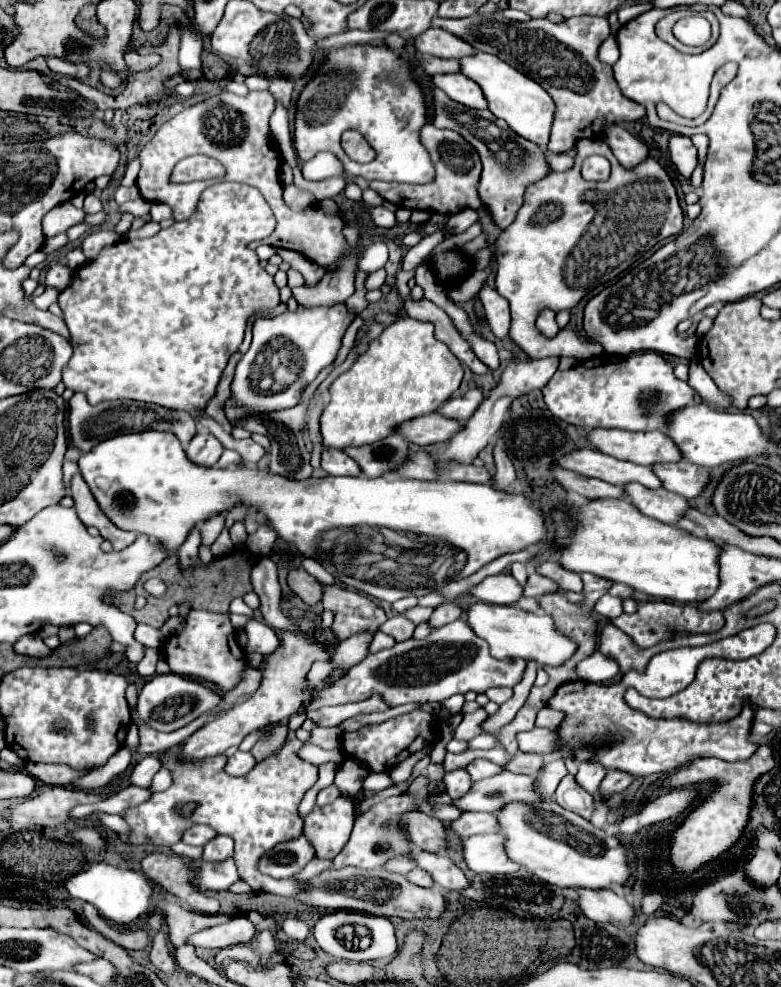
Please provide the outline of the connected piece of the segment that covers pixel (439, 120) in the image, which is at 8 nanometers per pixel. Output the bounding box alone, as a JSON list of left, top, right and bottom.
[428,84,548,230]

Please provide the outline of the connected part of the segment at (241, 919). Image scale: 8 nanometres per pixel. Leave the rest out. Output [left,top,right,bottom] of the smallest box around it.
[186,916,254,950]

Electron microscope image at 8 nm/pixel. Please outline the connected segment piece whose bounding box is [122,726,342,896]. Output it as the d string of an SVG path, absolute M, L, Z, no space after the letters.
M314 728L306 742L292 738L284 746L258 762L254 770L246 776L234 778L224 772L226 756L214 756L204 760L186 760L178 750L166 750L156 758L168 770L172 770L172 786L160 794L152 794L150 800L136 808L122 812L122 818L130 826L130 832L124 836L128 844L152 844L172 848L180 842L182 834L192 828L192 824L208 824L216 834L228 834L236 842L234 860L238 864L238 873L254 892L266 892L288 896L296 892L294 880L274 880L256 870L258 854L272 850L278 842L288 842L300 836L302 820L298 816L298 804L304 792L318 780L318 766L302 760L298 750L302 746L314 744L320 748L334 748L340 744L340 728Z

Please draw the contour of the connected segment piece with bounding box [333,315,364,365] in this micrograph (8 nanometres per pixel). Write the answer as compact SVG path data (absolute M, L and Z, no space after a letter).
M357 315L352 324L348 327L348 330L342 339L340 352L338 353L336 360L334 360L333 365L340 365L345 361L352 346L354 345L356 334L363 323L364 319L360 315Z

